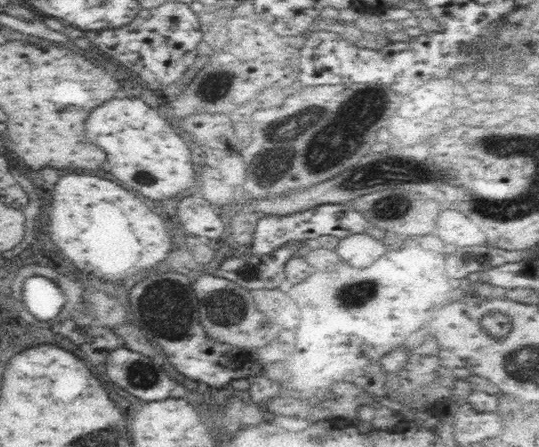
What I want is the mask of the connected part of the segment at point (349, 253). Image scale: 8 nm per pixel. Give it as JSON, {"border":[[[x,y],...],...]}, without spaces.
{"border":[[[356,234],[356,236],[348,236],[348,238],[340,240],[338,246],[331,246],[331,249],[333,253],[340,255],[342,260],[352,265],[364,266],[382,256],[388,247],[380,240],[374,240],[364,234]]]}

